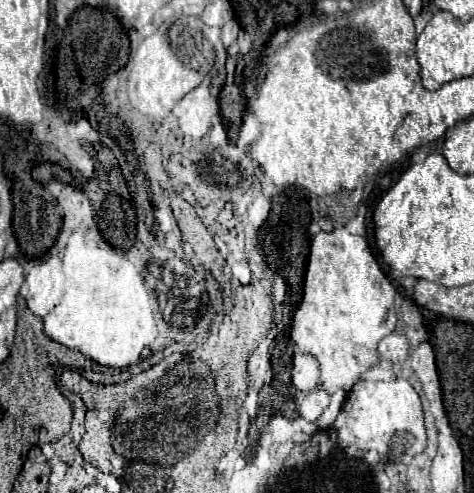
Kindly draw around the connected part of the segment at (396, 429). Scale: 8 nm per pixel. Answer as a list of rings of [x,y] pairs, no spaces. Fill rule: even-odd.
[[[404,378],[370,382],[356,382],[348,392],[342,410],[334,422],[338,438],[348,446],[358,446],[360,450],[376,450],[390,458],[400,458],[404,454],[418,454],[426,448],[424,416],[422,404],[416,390]]]

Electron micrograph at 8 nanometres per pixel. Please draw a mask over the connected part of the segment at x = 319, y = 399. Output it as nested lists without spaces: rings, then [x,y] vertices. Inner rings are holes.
[[[314,390],[312,394],[306,396],[306,400],[300,406],[300,414],[306,416],[308,420],[316,420],[320,416],[320,412],[328,406],[330,396],[324,390]]]

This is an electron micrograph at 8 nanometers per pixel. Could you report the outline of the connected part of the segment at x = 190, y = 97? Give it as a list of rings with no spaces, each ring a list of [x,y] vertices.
[[[211,78],[200,82],[198,88],[188,92],[174,106],[174,116],[180,122],[180,130],[192,138],[202,138],[210,128],[212,116],[220,114],[218,98],[210,94],[210,82]]]

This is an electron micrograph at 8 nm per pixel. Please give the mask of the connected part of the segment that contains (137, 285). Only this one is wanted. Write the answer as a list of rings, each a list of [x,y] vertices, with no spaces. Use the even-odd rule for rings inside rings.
[[[64,188],[64,192],[58,194],[60,196],[54,198],[64,210],[64,224],[60,232],[62,238],[68,238],[64,256],[62,262],[42,262],[52,264],[48,266],[46,278],[28,276],[24,280],[24,300],[34,314],[44,316],[46,336],[60,342],[59,350],[50,351],[50,362],[56,371],[57,367],[78,369],[78,356],[66,356],[66,364],[60,364],[60,360],[52,360],[60,358],[58,354],[62,354],[62,350],[66,348],[82,352],[80,368],[86,360],[94,360],[102,366],[126,368],[134,364],[140,358],[142,350],[150,346],[158,336],[158,300],[154,290],[148,288],[144,262],[134,262],[128,252],[112,248],[104,242],[102,236],[98,236],[98,232],[94,232],[94,212],[90,212],[90,200],[80,190]],[[62,270],[66,276],[66,292],[62,290]]]

